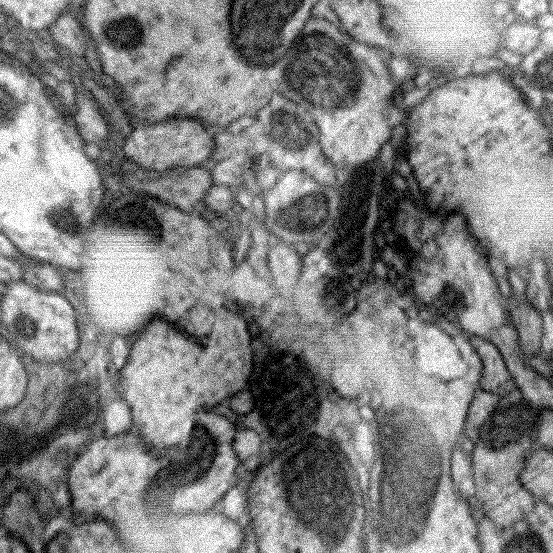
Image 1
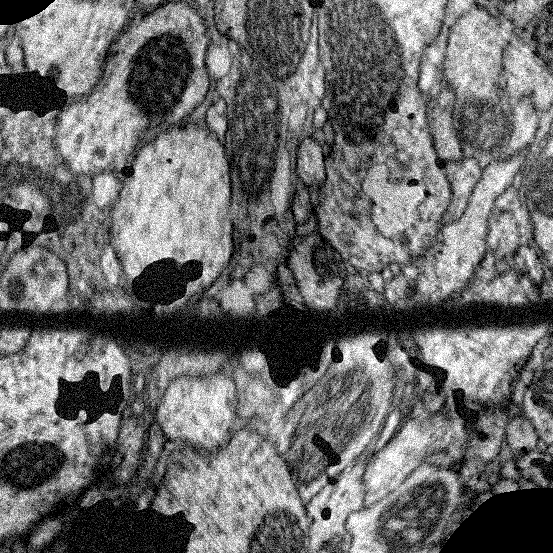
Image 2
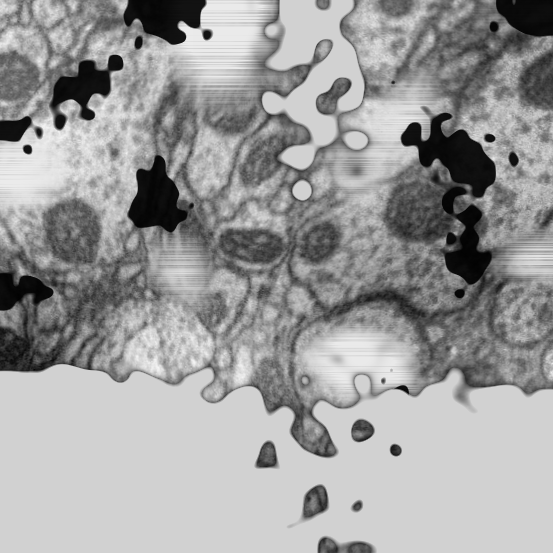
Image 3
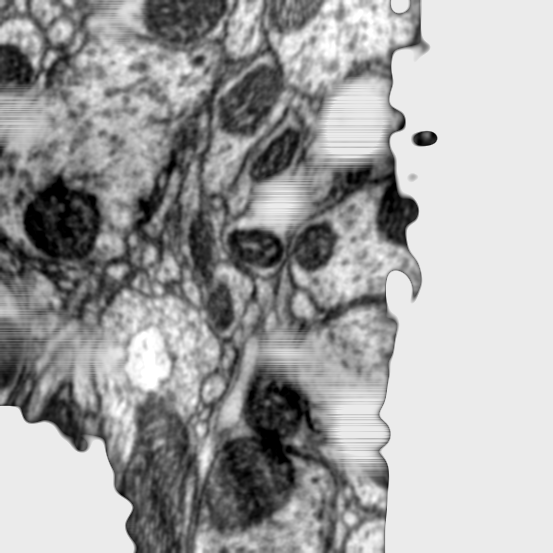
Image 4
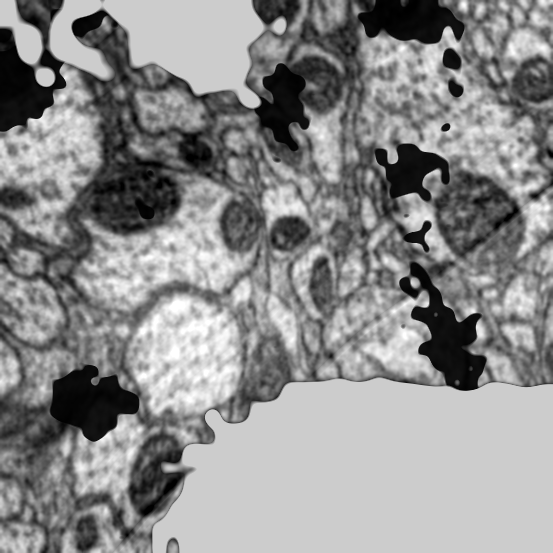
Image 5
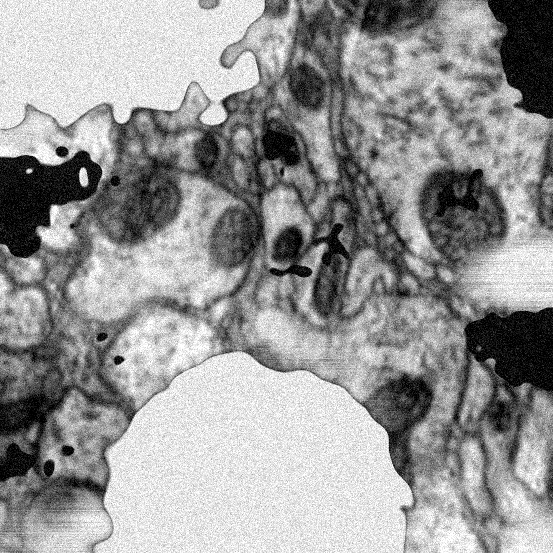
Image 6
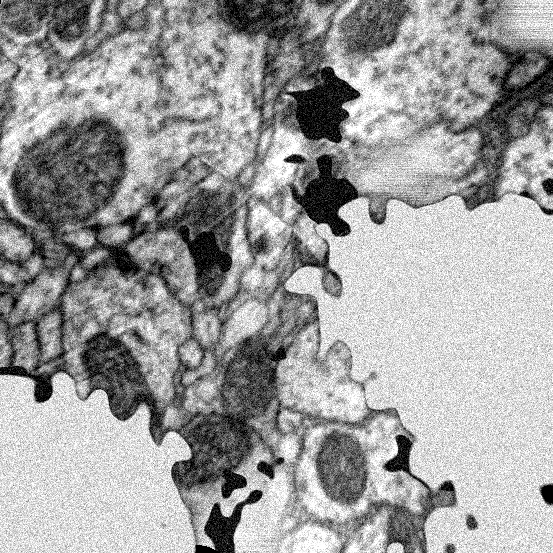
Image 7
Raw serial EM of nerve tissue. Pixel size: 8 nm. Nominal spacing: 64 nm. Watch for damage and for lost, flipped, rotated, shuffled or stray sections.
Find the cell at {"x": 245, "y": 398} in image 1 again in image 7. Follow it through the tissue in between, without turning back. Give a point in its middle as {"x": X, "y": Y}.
{"x": 288, "y": 420}

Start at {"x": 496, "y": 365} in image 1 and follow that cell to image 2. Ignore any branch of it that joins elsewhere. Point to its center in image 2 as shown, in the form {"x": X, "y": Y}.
{"x": 463, "y": 174}

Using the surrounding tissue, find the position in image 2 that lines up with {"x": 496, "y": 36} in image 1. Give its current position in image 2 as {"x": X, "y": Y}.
{"x": 497, "y": 434}

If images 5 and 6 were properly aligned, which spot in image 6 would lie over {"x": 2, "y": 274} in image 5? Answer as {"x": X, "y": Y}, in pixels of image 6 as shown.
{"x": 0, "y": 284}

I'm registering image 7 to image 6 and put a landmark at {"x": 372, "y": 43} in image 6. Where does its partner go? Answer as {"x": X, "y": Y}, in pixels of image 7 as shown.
{"x": 238, "y": 49}

